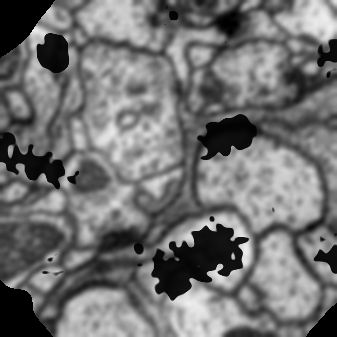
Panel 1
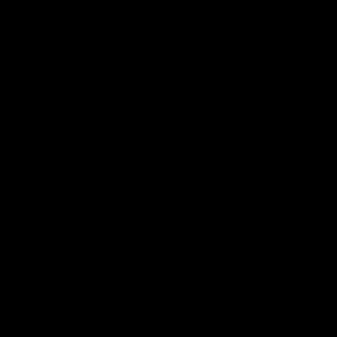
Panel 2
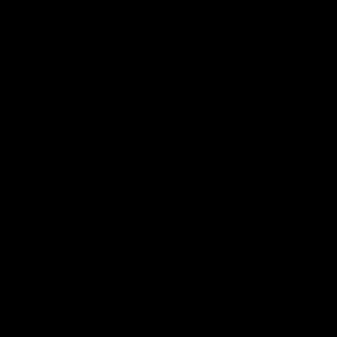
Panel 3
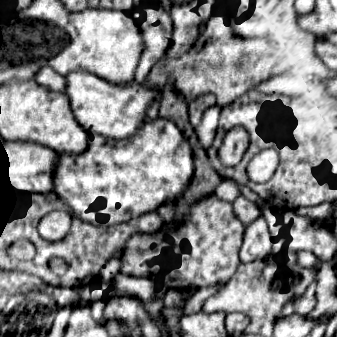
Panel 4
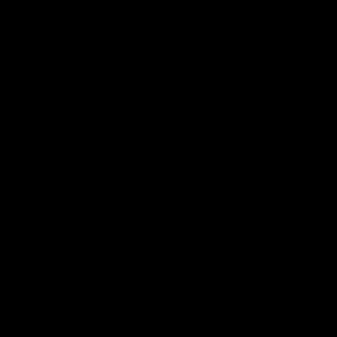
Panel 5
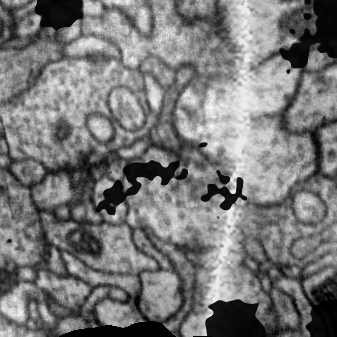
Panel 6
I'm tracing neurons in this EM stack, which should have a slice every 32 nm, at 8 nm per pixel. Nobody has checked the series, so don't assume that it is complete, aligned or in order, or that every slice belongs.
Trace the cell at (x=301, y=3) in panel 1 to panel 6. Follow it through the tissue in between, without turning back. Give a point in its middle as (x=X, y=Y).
(x=159, y=295)

